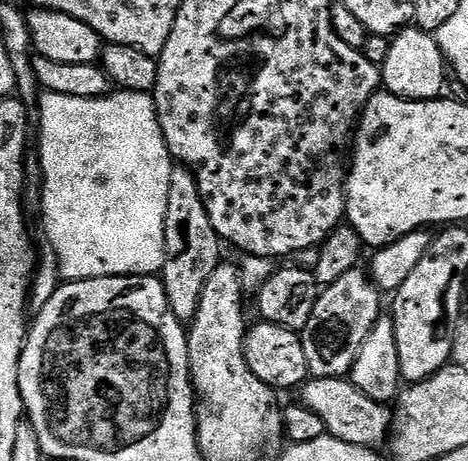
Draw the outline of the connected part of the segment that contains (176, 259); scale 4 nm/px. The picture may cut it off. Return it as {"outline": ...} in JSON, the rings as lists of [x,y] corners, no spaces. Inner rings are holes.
{"outline":[[[181,163],[175,164],[172,183],[168,183],[168,215],[164,223],[164,235],[166,262],[160,274],[162,286],[168,295],[172,315],[176,315],[178,321],[189,323],[194,320],[200,307],[204,283],[208,283],[212,271],[216,271],[216,267],[223,260],[224,245],[216,227],[212,227],[212,219],[208,219],[208,211],[200,195],[198,178],[192,170]]]}

